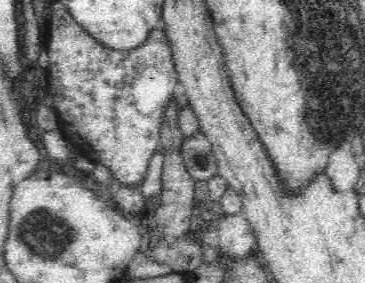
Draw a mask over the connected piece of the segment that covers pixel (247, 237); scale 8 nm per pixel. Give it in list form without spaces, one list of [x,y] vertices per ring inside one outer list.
[[[237,214],[210,218],[200,223],[199,230],[193,230],[191,236],[197,239],[201,246],[211,246],[220,254],[231,252],[239,260],[247,258],[255,250],[254,230],[245,218]]]

